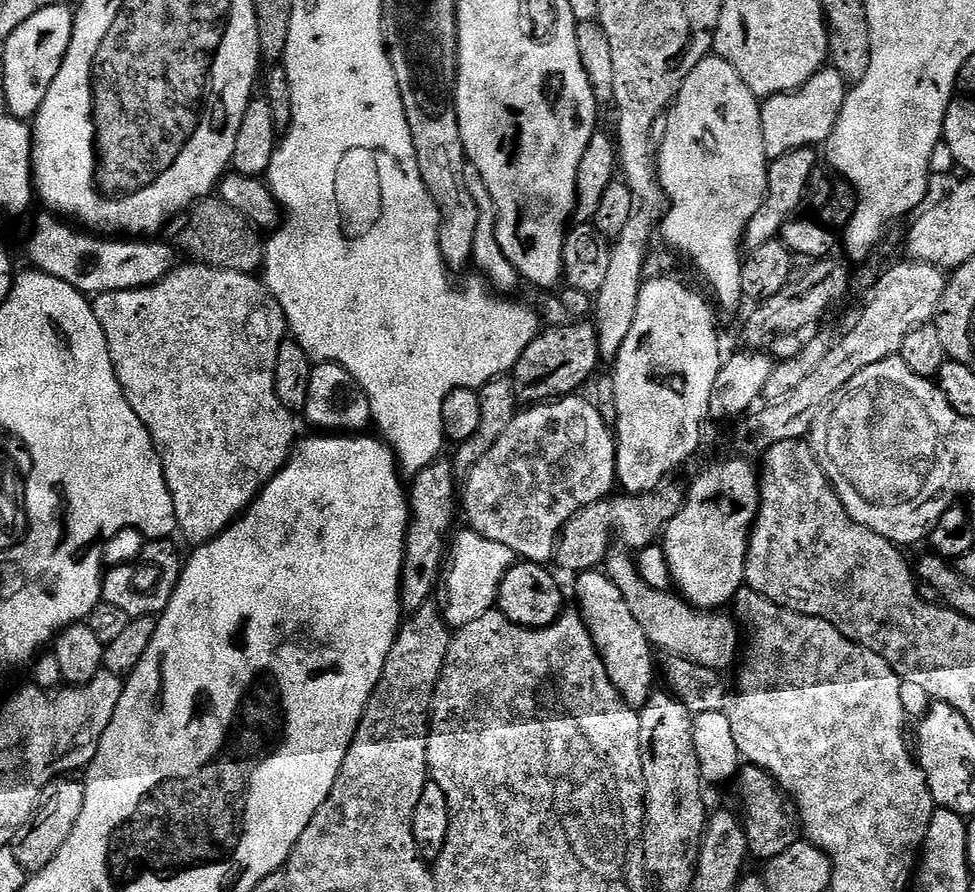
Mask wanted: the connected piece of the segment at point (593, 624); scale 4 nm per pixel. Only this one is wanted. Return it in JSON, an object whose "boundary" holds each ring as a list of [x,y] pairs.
{"boundary":[[[593,570],[579,573],[576,580],[576,600],[580,603],[578,615],[588,628],[590,638],[606,666],[606,674],[614,684],[614,690],[637,710],[654,694],[652,688],[652,672],[654,676],[654,646],[646,638],[642,626],[630,614],[630,606],[626,606],[626,598],[622,598],[622,590],[614,586],[603,571]]]}

